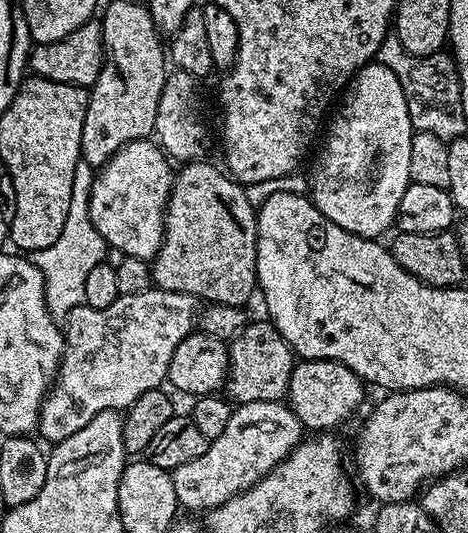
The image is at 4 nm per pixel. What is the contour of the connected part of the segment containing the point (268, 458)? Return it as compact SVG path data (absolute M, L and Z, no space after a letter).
M252 401L237 404L230 412L224 433L220 433L220 437L210 440L206 452L200 457L196 457L196 461L187 461L170 472L172 486L176 488L179 508L186 510L187 507L190 511L208 513L214 507L219 507L232 496L256 485L256 481L260 481L276 465L283 463L298 448L298 444L302 442L303 438L302 422L296 417L296 413L292 413L292 409L285 402Z

